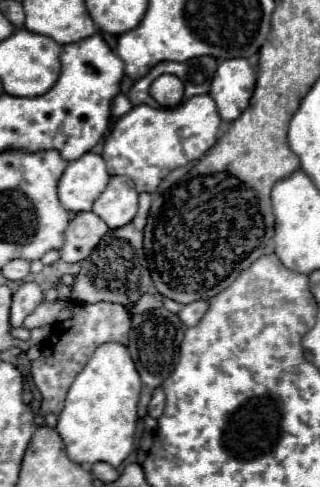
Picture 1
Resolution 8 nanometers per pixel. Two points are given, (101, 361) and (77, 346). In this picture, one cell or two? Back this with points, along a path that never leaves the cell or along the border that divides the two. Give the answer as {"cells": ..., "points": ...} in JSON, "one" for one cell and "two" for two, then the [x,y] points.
{"cells":"two","points":[[64,402],[75,377],[83,370],[83,367],[93,356],[95,349],[99,345],[113,342],[128,346]]}

